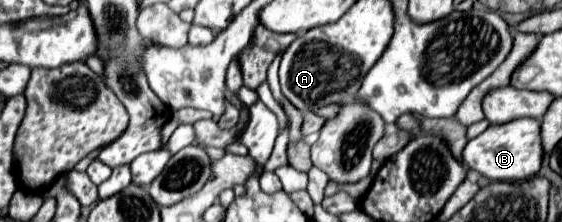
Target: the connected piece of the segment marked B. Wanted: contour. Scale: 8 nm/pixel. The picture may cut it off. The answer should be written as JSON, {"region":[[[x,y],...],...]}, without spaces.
{"region":[[[517,118],[509,124],[489,126],[477,138],[469,140],[463,150],[463,162],[483,174],[489,180],[499,182],[519,182],[529,180],[539,174],[543,162],[543,146],[539,136],[539,120],[535,118]]]}

